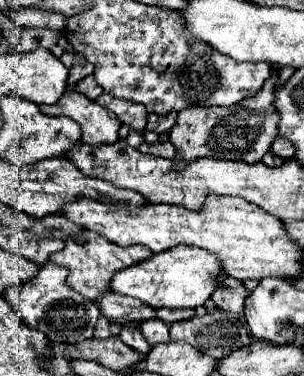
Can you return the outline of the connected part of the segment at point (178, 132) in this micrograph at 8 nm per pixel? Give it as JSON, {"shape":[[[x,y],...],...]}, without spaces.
{"shape":[[[279,72],[263,84],[263,88],[239,104],[231,108],[185,108],[177,114],[177,122],[169,132],[169,140],[179,150],[175,156],[177,166],[185,166],[195,158],[221,158],[221,160],[243,160],[247,164],[261,162],[261,158],[269,152],[271,142],[277,138],[277,122],[279,116],[273,108],[273,90],[277,86]]]}

